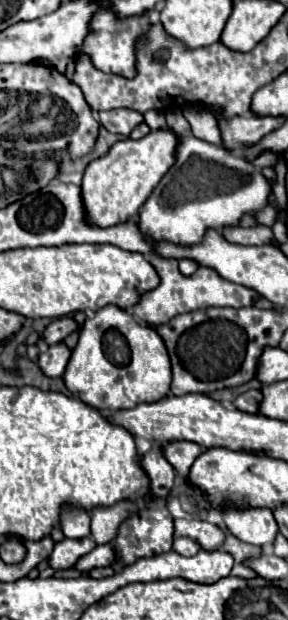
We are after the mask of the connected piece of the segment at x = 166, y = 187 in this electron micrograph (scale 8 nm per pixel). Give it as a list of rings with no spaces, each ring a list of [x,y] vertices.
[[[180,136],[176,154],[176,164],[166,172],[140,210],[140,230],[152,240],[192,246],[202,240],[208,228],[220,230],[224,226],[236,226],[242,214],[254,214],[268,204],[272,186],[242,156],[194,136]]]

